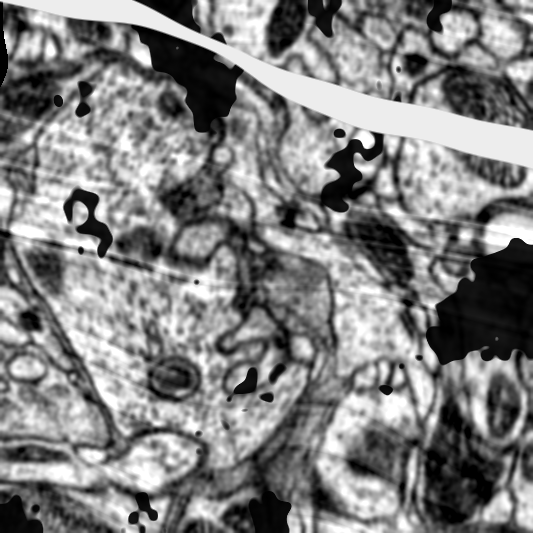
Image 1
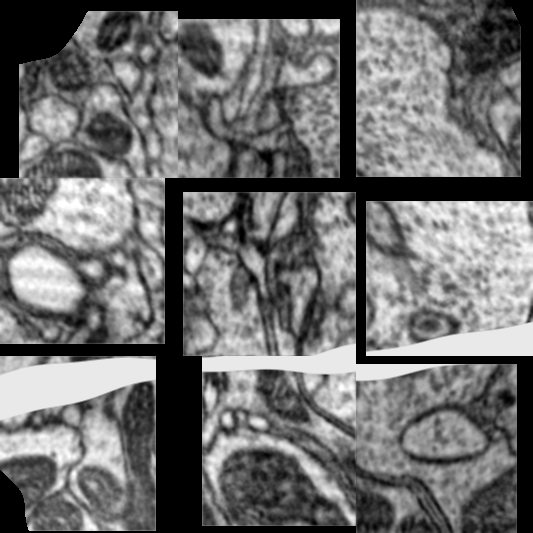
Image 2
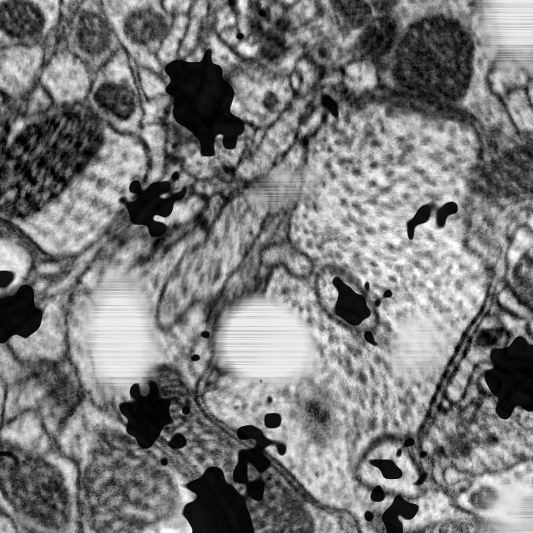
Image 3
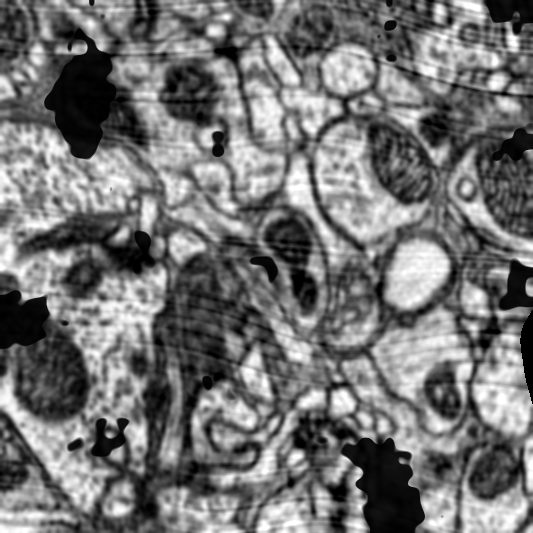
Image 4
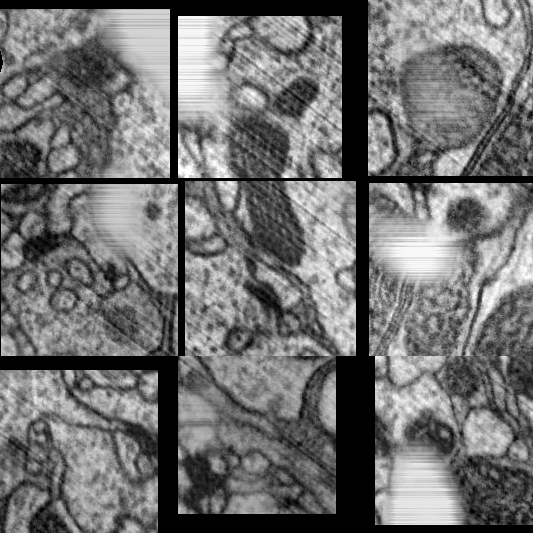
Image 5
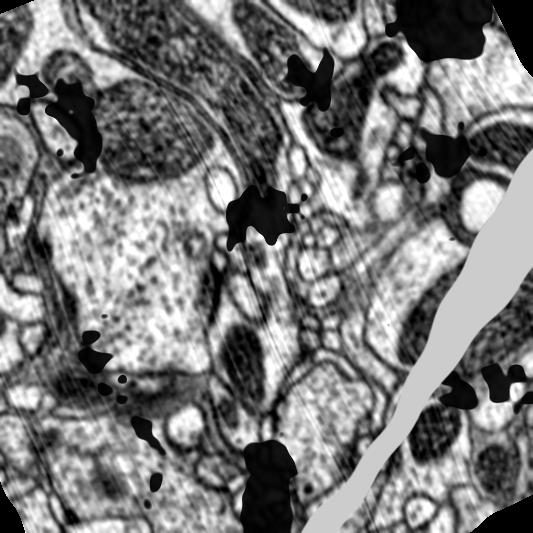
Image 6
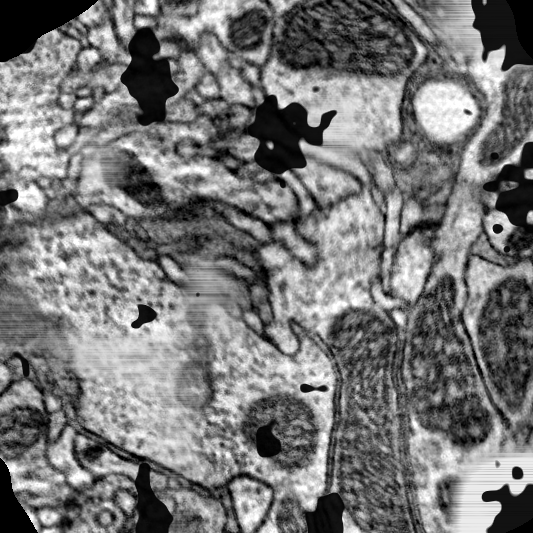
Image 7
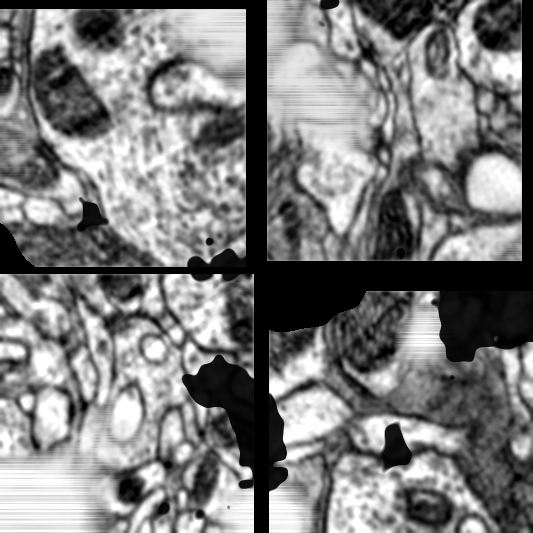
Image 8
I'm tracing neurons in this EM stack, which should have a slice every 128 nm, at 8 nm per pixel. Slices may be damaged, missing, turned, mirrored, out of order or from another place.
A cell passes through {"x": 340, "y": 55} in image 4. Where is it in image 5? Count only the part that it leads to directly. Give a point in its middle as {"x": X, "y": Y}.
{"x": 486, "y": 435}

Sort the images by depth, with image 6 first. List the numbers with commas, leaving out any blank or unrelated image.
6, 5, 7, 3, 2, 1, 8, 4

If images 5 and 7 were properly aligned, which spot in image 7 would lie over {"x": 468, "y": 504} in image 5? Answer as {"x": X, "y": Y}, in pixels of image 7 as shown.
{"x": 312, "y": 51}

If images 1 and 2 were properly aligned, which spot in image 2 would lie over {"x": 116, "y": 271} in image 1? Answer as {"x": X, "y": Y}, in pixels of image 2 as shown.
{"x": 450, "y": 232}

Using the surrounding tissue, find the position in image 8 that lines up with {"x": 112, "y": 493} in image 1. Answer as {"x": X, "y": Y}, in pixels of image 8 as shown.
{"x": 311, "y": 412}

